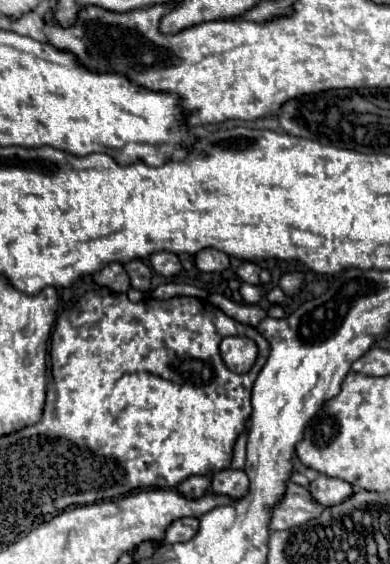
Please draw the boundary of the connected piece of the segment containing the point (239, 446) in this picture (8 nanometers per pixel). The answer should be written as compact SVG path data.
M243 430L235 442L233 462L231 462L233 468L243 468L243 464L245 464L245 442L247 442L247 430Z

